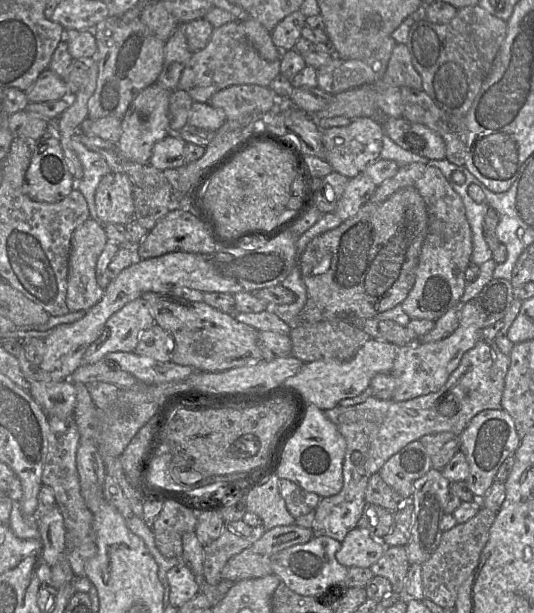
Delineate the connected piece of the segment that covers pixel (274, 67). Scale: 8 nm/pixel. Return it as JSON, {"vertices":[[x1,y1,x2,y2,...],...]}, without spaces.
{"vertices":[[239,20,214,28,207,46,192,54,182,71,179,88,189,94,194,102,208,103,218,91,233,85,270,85,280,74,280,60,263,59,246,37]]}

